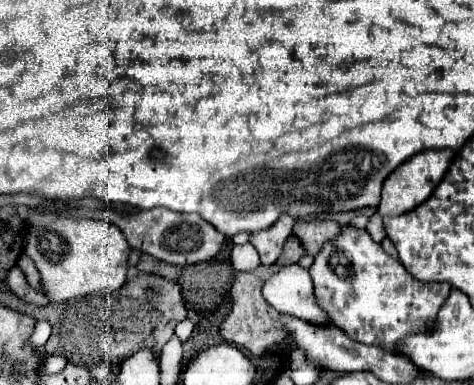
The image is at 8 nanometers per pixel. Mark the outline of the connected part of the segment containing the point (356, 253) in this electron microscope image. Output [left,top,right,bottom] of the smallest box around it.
[309,225,451,353]

